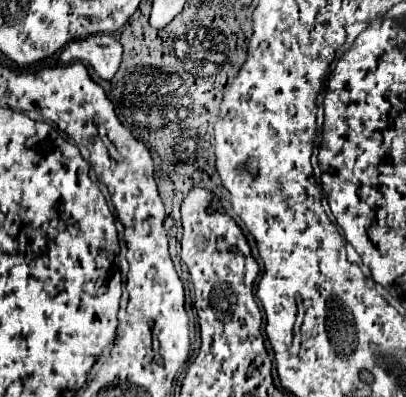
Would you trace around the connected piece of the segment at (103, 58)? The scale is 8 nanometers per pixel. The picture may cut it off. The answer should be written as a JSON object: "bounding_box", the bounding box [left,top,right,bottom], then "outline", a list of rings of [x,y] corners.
{"bounding_box":[61,34,123,80],"outline":[[[95,34],[83,40],[69,42],[61,52],[61,60],[65,64],[75,60],[91,64],[99,74],[99,78],[111,80],[121,64],[121,54],[123,54],[123,48],[117,38],[109,34]]]}

